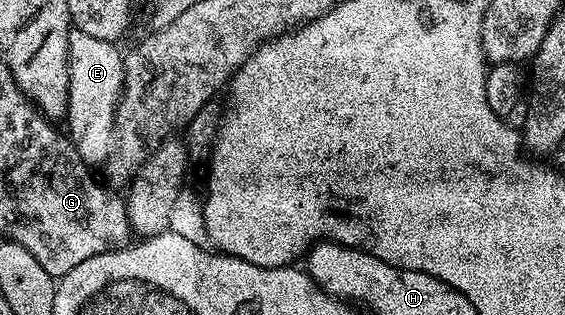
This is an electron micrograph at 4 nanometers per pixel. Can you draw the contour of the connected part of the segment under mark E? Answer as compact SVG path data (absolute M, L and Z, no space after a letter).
M74 31L70 34L70 102L66 108L65 118L70 121L70 130L68 136L74 142L74 149L81 155L82 160L91 167L105 166L107 159L110 157L110 151L114 147L114 116L118 110L118 98L122 95L122 81L126 77L126 67L124 64L123 50L118 50L119 46L113 41L105 41L104 39L92 39L92 35L84 35L83 33Z

